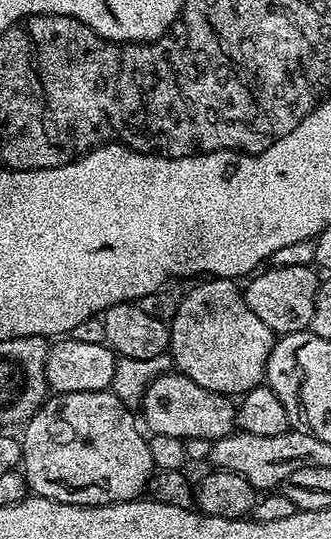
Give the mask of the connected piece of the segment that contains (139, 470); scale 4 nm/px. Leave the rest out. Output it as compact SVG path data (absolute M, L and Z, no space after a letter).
M112 389L99 392L67 392L46 397L45 403L24 423L25 435L20 435L19 438L20 469L30 491L38 498L50 498L72 506L106 506L140 499L146 493L155 467L146 435L139 429L134 411L132 414L129 410L132 409L123 400L119 400L119 396L115 396Z

